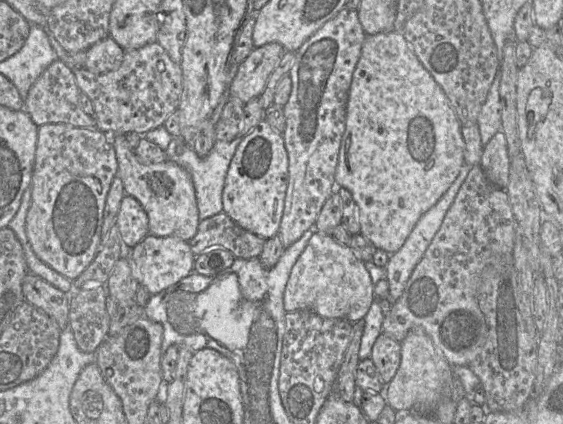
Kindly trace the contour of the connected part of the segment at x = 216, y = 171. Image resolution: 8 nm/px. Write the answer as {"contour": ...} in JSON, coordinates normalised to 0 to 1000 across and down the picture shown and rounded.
{"contour":[[[291,295],[266,307],[254,318],[263,333],[279,340],[295,356],[297,373],[329,396],[339,413],[346,443],[348,474],[355,519],[362,519],[396,500],[396,446],[401,413],[410,377],[432,323],[421,323],[412,333],[384,333],[371,363],[353,370],[348,358],[332,342],[325,323],[306,323]]]}

